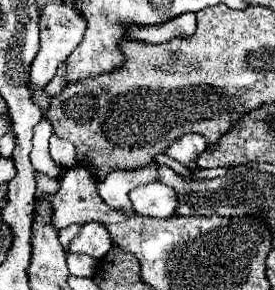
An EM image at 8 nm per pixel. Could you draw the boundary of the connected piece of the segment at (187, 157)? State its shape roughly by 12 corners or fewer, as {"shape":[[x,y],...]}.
{"shape":[[187,133],[169,145],[167,155],[193,163],[207,149],[205,137]]}

